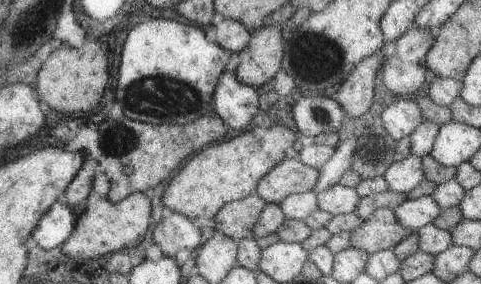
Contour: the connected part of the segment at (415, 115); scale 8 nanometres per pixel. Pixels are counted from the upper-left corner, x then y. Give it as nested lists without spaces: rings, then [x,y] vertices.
[[[396,99],[379,113],[384,131],[395,141],[408,137],[423,118],[418,104],[409,99]]]

